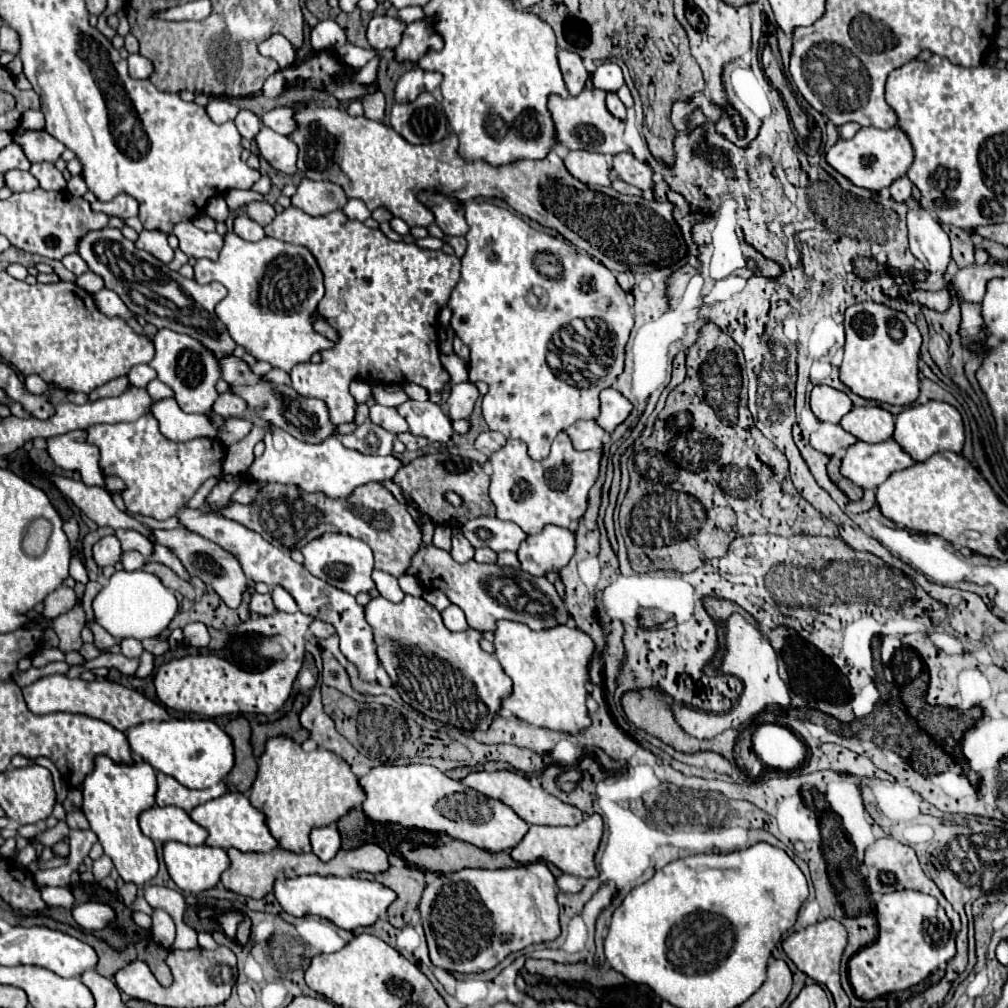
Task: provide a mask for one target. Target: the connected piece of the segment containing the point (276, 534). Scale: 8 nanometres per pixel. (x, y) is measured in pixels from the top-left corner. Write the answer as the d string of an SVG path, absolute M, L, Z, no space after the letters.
M265 483L253 503L241 505L229 501L217 513L233 519L253 531L257 531L263 539L267 539L277 549L289 553L293 549L301 549L311 539L331 531L331 533L345 533L365 541L373 555L375 565L379 571L385 571L393 577L405 573L411 563L413 553L421 547L421 531L405 505L401 505L381 483L369 483L353 491L347 499L329 499L321 493L303 493L291 485L279 483Z

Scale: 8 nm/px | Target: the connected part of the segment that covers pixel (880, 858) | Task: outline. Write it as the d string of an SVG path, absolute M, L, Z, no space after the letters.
M883 837L883 839L877 839L871 847L867 847L865 851L865 865L869 869L869 887L871 891L879 891L879 893L893 893L893 891L901 891L901 889L913 889L913 891L921 891L921 893L929 893L933 897L937 897L937 901L945 907L949 919L951 919L951 925L953 925L953 931L957 933L961 929L961 921L959 921L959 915L953 911L951 903L943 897L943 893L939 891L939 887L923 873L921 865L919 865L919 859L915 855L915 851L891 837Z

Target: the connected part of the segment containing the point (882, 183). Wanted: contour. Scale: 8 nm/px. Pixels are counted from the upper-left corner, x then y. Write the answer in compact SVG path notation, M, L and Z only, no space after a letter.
M861 127L853 139L839 139L839 143L827 151L827 161L857 187L881 191L907 173L913 163L913 147L905 131L899 127L891 127L887 131L877 127Z

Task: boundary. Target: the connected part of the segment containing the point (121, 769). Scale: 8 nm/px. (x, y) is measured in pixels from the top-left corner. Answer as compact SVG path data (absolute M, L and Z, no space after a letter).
M101 755L95 759L95 771L91 775L87 775L87 779L83 783L83 813L91 825L91 831L97 835L99 843L103 845L105 855L113 861L119 877L125 883L135 883L137 887L151 881L159 871L159 859L157 859L155 845L139 829L139 815L145 809L151 809L155 805L155 793L157 793L155 769L141 759L137 759L133 765L115 765L109 757Z

